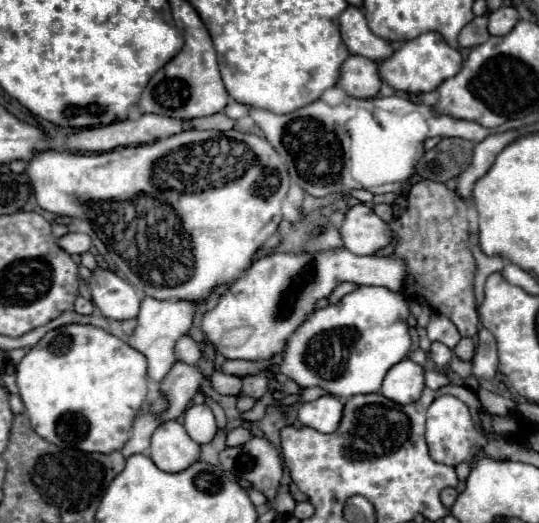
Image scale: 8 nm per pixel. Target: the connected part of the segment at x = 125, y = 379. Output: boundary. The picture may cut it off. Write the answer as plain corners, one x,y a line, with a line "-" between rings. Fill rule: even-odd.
64,325
46,333
20,361
16,375
18,393
34,431
58,447
76,447
86,453
120,451
148,395
146,357
122,339
92,325

